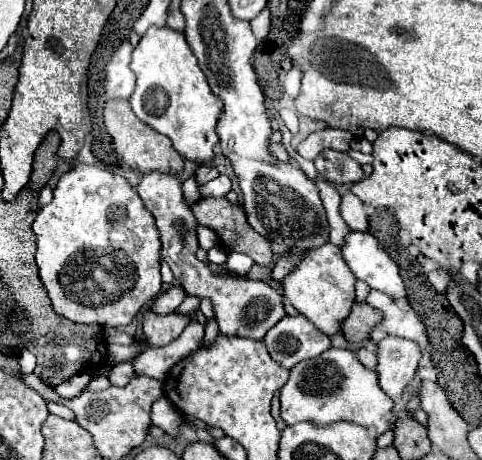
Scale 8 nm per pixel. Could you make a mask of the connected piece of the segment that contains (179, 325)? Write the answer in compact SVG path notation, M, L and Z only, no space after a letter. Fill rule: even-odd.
M146 312L142 330L144 330L146 342L150 342L152 348L162 348L162 346L170 344L172 340L176 340L188 322L190 322L190 318L184 314L158 316L154 312Z

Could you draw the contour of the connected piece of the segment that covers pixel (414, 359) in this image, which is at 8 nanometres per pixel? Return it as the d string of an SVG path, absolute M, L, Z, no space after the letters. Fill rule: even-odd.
M386 336L376 342L376 358L378 358L378 380L380 388L392 398L400 398L400 401L393 401L394 410L388 416L388 420L405 415L407 398L403 398L406 384L414 378L418 362L420 362L420 348L414 340L400 338L400 336ZM402 392L401 395L397 395Z

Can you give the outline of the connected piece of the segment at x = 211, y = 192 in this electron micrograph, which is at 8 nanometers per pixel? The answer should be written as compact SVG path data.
M220 174L218 178L206 182L206 186L200 186L198 190L200 190L202 198L210 198L210 196L226 196L230 192L230 188L232 188L230 178L224 176L224 174Z

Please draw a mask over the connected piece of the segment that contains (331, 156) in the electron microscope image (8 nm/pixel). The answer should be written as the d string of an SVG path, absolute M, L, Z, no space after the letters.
M322 150L314 160L314 166L324 178L336 184L354 184L364 178L362 166L348 154L336 150Z

